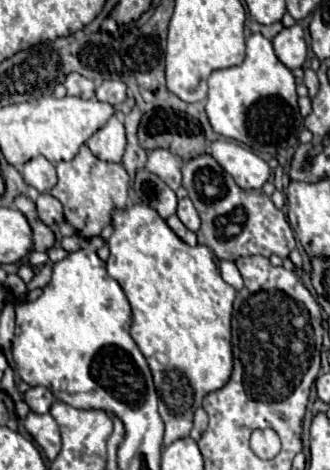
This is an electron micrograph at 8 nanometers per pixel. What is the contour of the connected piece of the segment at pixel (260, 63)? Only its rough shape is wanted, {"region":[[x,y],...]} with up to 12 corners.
{"region":[[260,33],[208,77],[216,133],[278,155],[298,145],[296,83]]}

